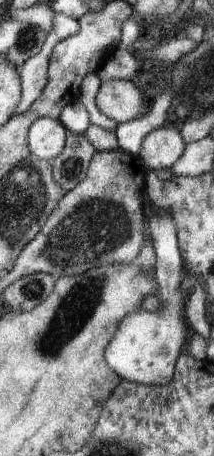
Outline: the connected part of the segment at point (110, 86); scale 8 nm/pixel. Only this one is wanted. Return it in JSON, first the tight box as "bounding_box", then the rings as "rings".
{"bounding_box":[96,79,148,124],"rings":[[[112,79],[101,81],[96,96],[96,106],[102,115],[116,121],[117,124],[128,123],[142,117],[148,109],[140,91],[132,81]]]}

